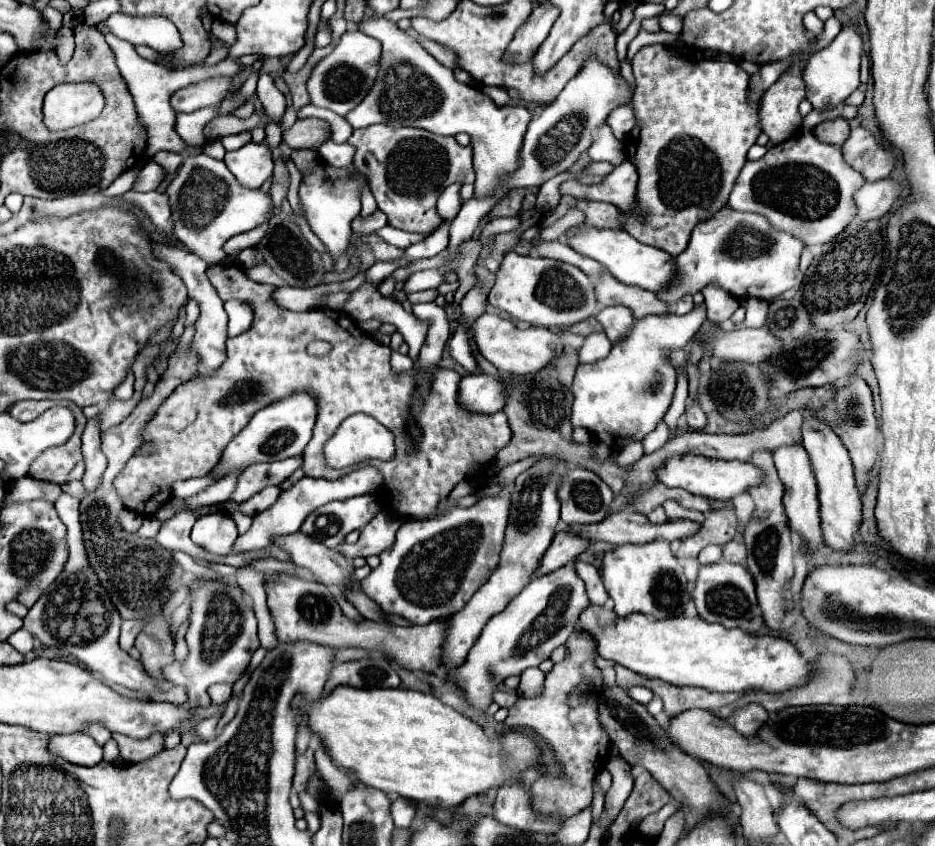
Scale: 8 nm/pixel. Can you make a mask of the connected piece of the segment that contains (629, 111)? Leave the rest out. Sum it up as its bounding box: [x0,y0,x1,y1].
[607,100,635,140]

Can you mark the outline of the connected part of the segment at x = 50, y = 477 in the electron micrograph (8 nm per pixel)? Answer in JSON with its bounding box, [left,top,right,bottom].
[29,402,83,484]

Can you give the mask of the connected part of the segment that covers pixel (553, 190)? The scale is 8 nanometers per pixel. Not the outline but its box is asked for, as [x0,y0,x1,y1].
[536,174,573,210]

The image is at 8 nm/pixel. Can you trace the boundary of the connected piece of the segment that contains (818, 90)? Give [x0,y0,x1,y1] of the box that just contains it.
[805,26,863,112]

